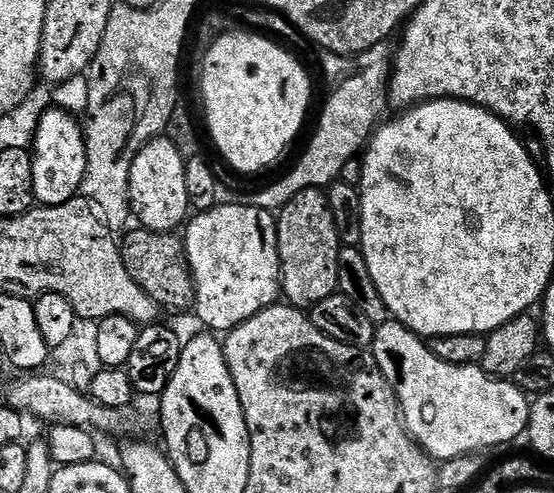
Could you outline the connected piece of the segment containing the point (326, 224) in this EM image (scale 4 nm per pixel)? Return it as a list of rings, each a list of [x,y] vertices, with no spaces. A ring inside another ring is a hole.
[[[305,190],[276,214],[278,228],[278,263],[282,266],[285,301],[299,308],[311,308],[339,293],[340,243],[328,200],[322,190]]]

